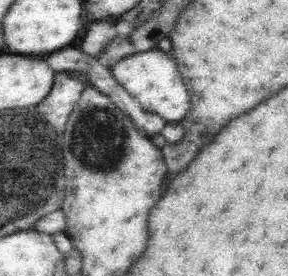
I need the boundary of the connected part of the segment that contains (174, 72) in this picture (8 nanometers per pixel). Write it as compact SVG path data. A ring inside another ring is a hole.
M158 48L137 52L111 66L112 77L124 87L147 111L159 114L166 122L180 123L191 106L189 92L176 66L172 52Z

